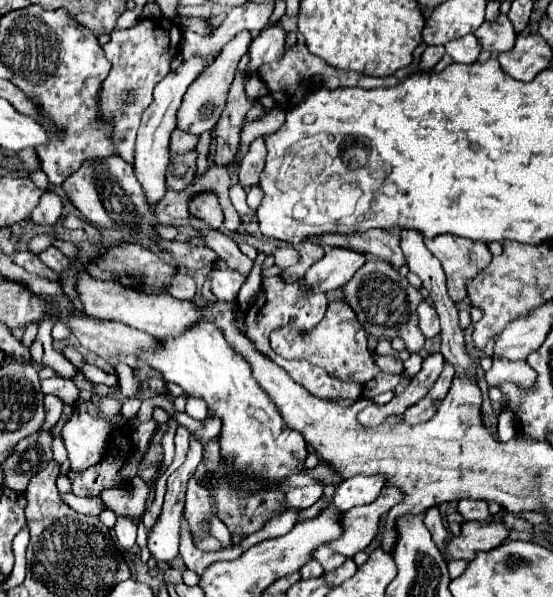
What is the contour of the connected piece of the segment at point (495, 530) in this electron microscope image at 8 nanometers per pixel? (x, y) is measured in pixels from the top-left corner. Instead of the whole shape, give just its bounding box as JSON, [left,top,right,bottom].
[446,519,510,561]

